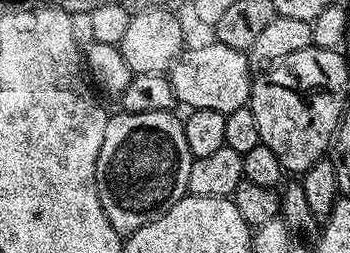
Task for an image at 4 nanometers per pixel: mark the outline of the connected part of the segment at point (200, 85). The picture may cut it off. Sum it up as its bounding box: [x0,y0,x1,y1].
[170,43,254,115]

